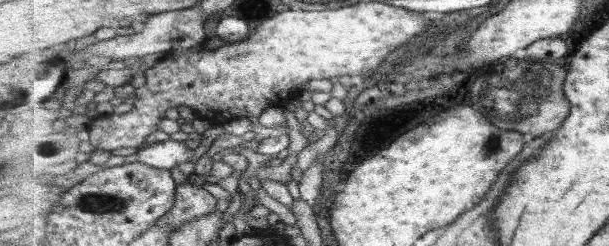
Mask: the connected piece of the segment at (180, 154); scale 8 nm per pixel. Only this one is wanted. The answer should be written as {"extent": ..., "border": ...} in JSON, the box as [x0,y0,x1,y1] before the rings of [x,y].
{"extent":[138,139,194,170],"border":[[[184,139],[156,142],[139,150],[138,160],[156,169],[172,170],[194,158],[194,150],[184,144]]]}

